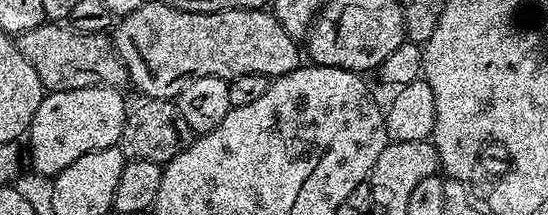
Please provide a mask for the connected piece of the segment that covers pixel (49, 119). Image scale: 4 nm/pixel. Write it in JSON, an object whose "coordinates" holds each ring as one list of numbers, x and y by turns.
{"coordinates":[[111,85,82,87,74,91,48,93,38,107,26,134,32,165,45,179,57,177,74,159,95,149,110,149,119,142,128,114,119,88]]}

